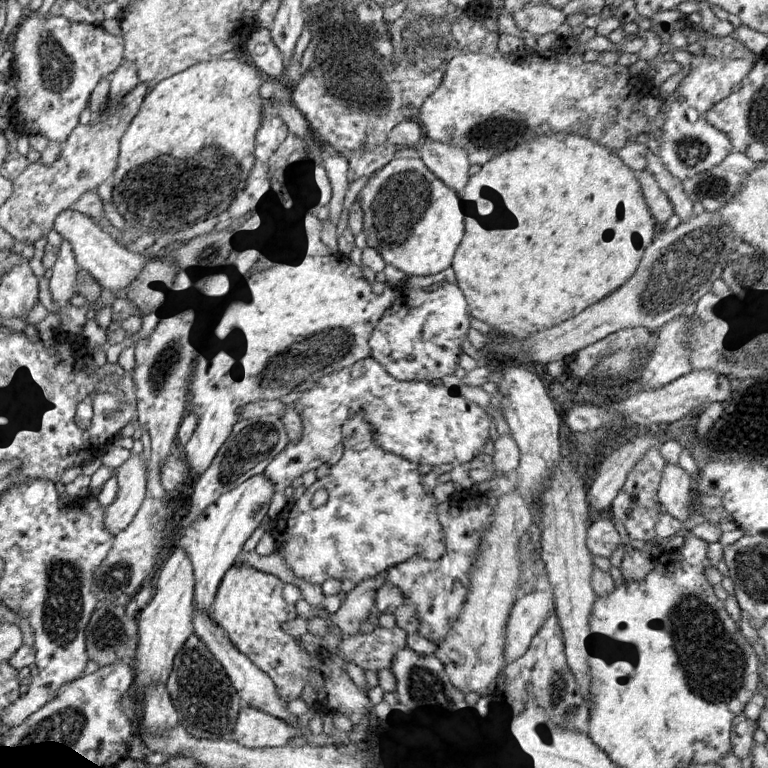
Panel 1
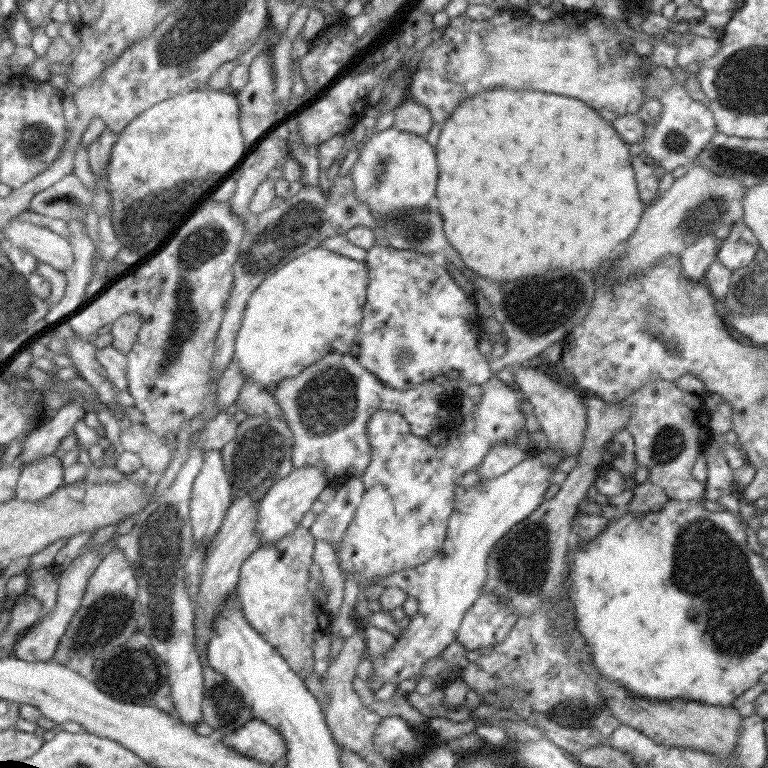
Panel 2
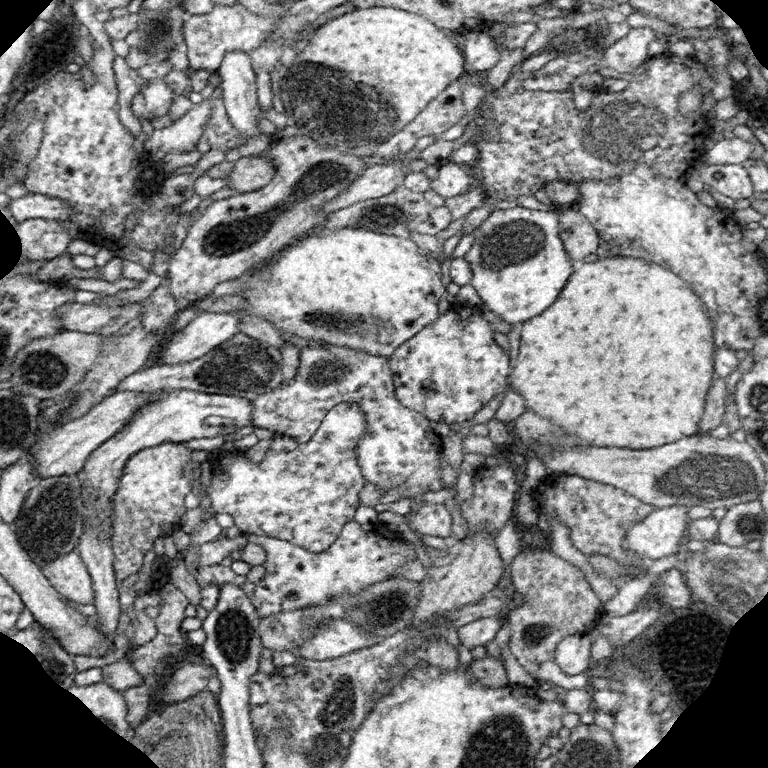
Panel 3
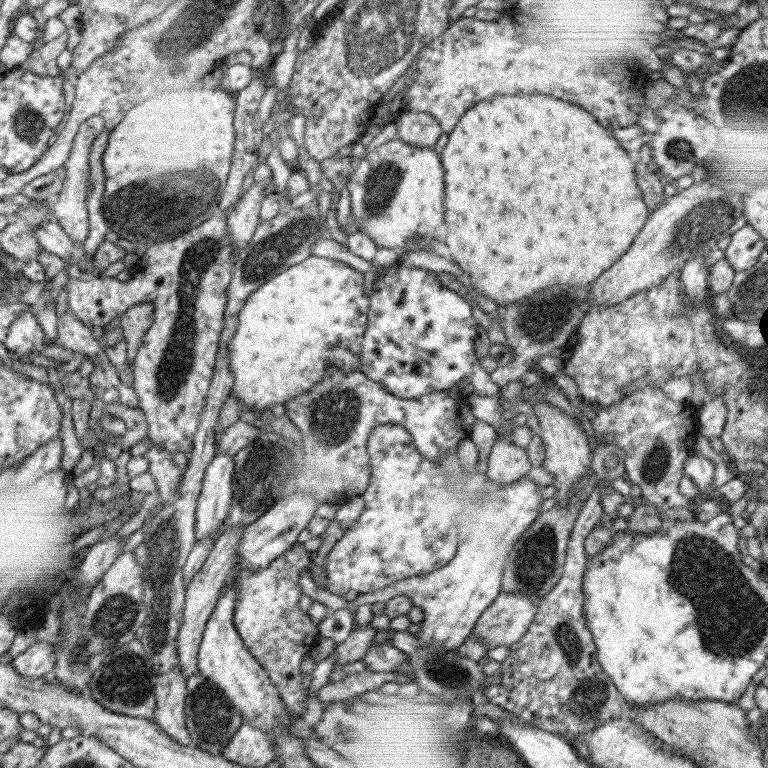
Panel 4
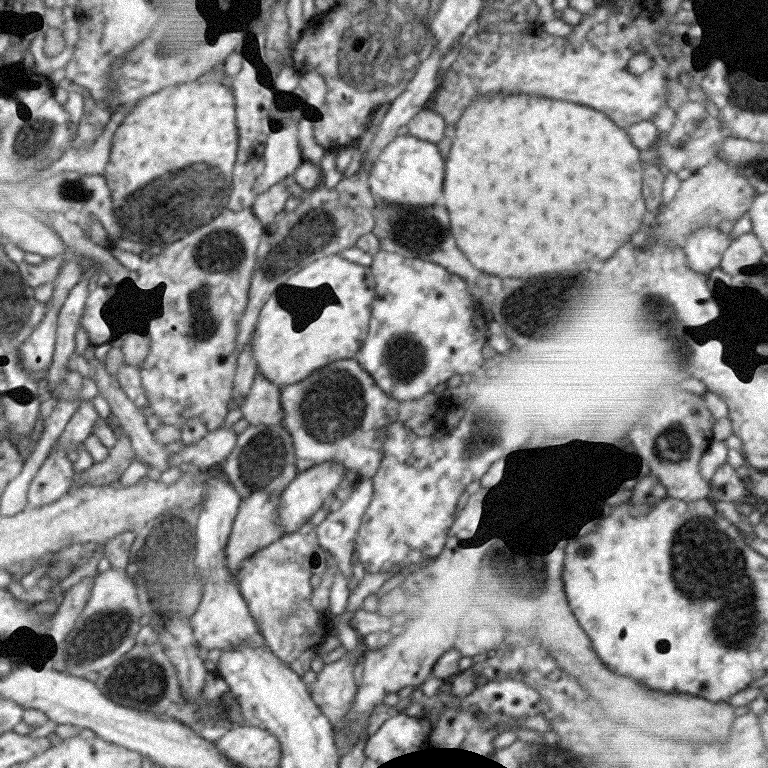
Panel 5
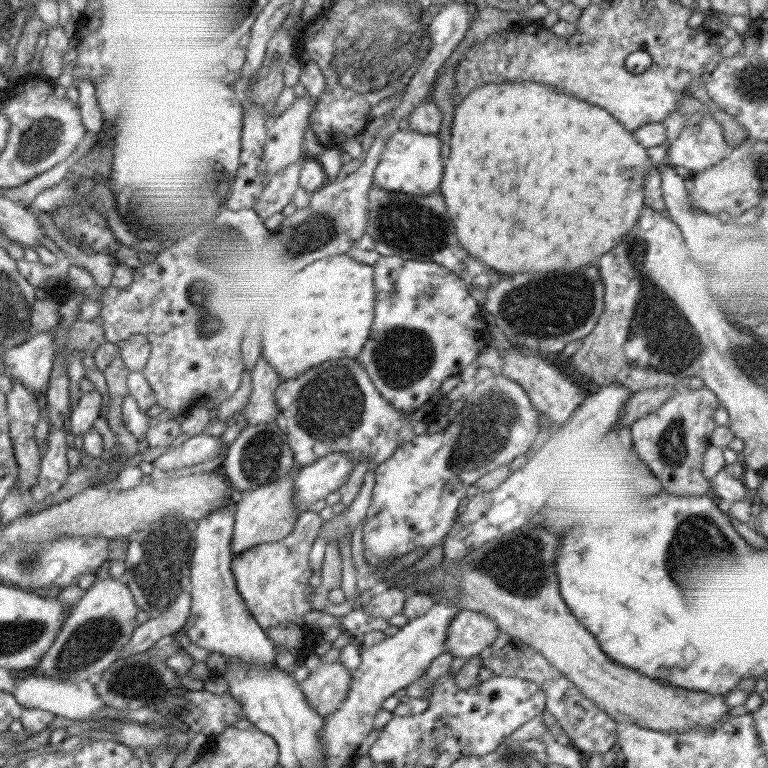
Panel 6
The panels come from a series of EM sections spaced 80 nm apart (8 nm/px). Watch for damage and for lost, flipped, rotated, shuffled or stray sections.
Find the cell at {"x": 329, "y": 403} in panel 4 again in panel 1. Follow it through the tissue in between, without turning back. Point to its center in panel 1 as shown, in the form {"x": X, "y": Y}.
{"x": 424, "y": 421}

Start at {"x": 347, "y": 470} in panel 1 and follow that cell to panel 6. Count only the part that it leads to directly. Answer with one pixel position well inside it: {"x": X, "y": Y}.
{"x": 416, "y": 496}

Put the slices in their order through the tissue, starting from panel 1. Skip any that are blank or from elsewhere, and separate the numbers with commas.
1, 3, 4, 2, 5, 6

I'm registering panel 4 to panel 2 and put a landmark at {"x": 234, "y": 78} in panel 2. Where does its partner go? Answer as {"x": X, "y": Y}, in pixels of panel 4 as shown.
{"x": 233, "y": 75}

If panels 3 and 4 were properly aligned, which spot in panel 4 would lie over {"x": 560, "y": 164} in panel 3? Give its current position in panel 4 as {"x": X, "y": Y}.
{"x": 363, "y": 98}

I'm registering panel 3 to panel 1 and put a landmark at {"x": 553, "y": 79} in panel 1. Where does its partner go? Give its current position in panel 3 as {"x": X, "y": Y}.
{"x": 705, "y": 240}

